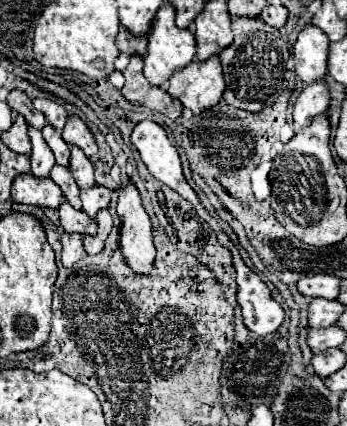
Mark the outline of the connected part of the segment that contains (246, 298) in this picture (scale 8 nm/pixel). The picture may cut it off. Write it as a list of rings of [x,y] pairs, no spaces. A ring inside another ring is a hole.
[[[231,242],[231,252],[233,252],[233,266],[237,270],[235,278],[239,286],[237,302],[241,304],[245,326],[259,336],[277,332],[277,328],[285,320],[285,310],[281,308],[281,304],[273,300],[269,286],[251,268],[245,266],[233,242]]]

